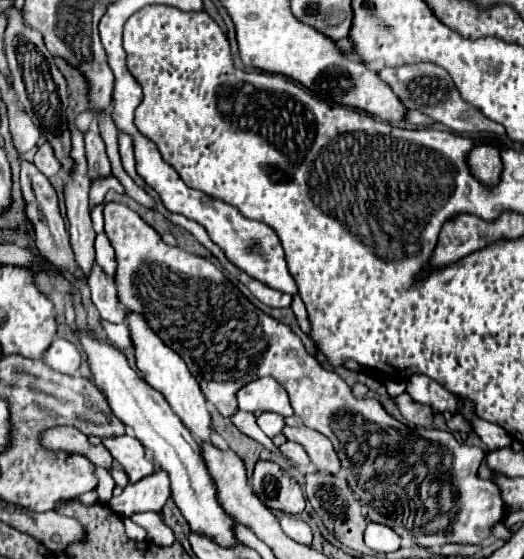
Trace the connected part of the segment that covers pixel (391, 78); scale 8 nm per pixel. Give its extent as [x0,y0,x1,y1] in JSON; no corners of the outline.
[380,63,504,133]

